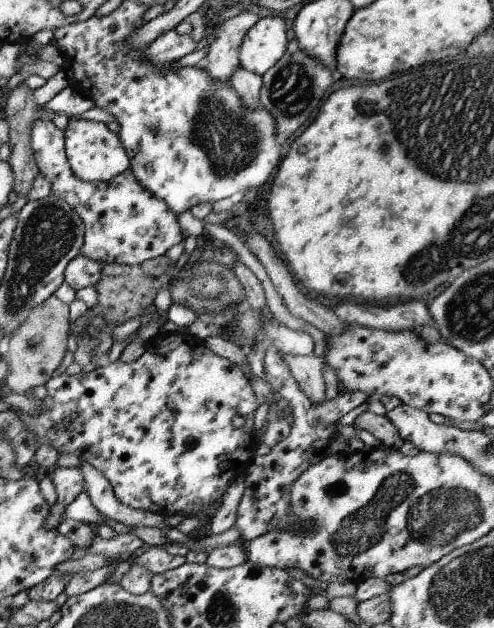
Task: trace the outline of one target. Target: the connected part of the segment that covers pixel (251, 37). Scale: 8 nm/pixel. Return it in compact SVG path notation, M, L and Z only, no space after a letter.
M280 17L258 19L242 38L238 50L239 65L262 77L284 55L287 43L286 25Z

